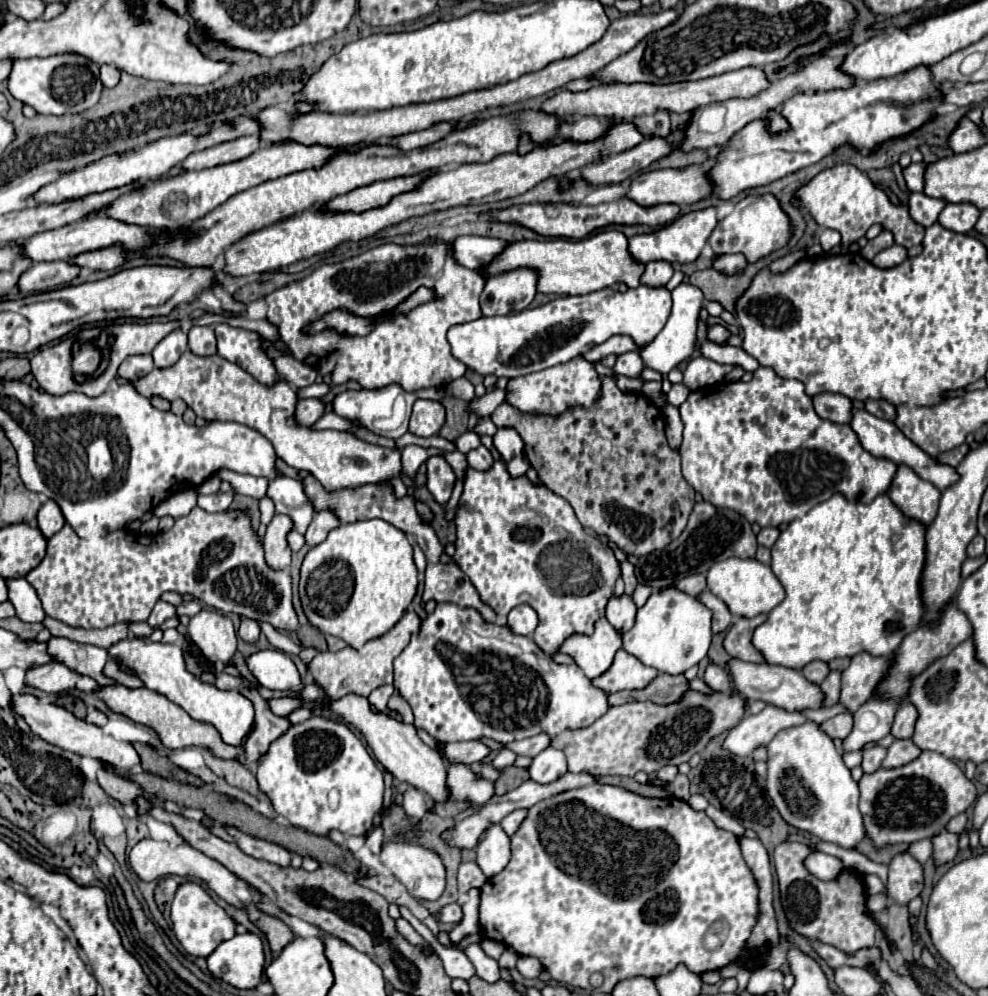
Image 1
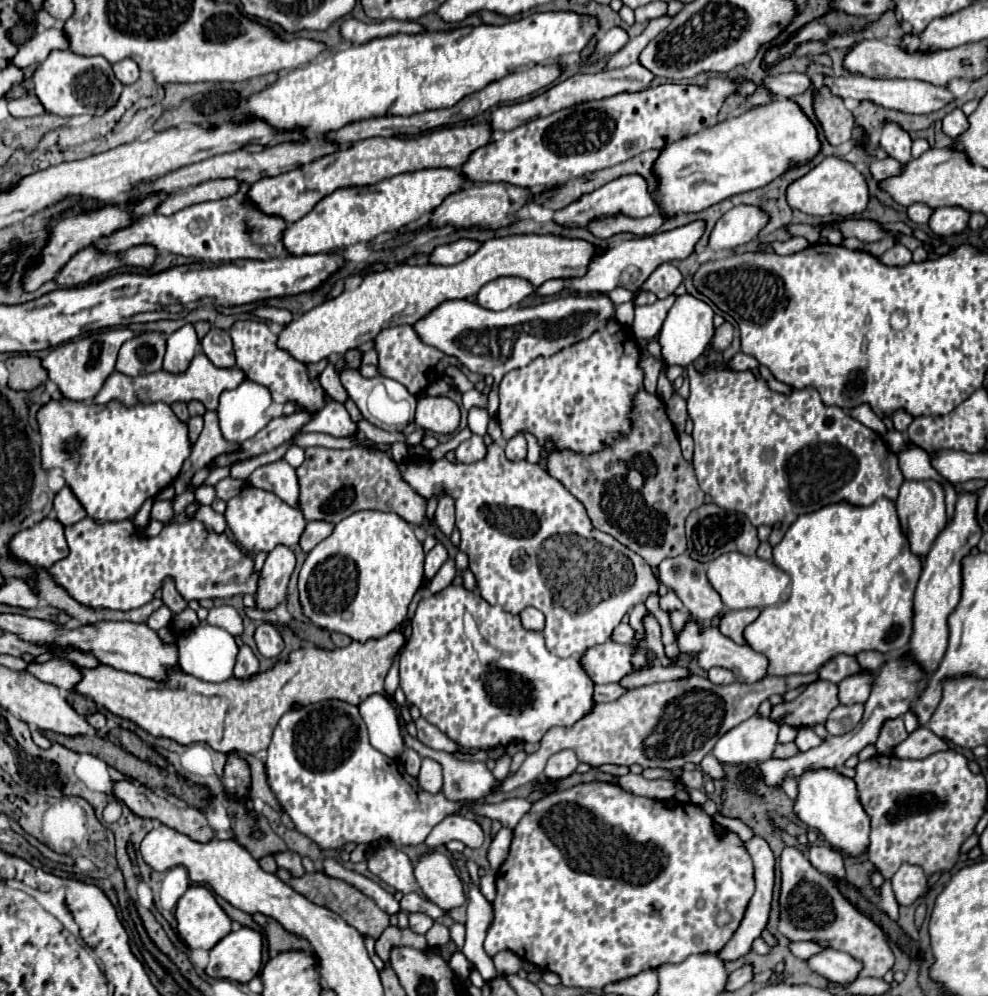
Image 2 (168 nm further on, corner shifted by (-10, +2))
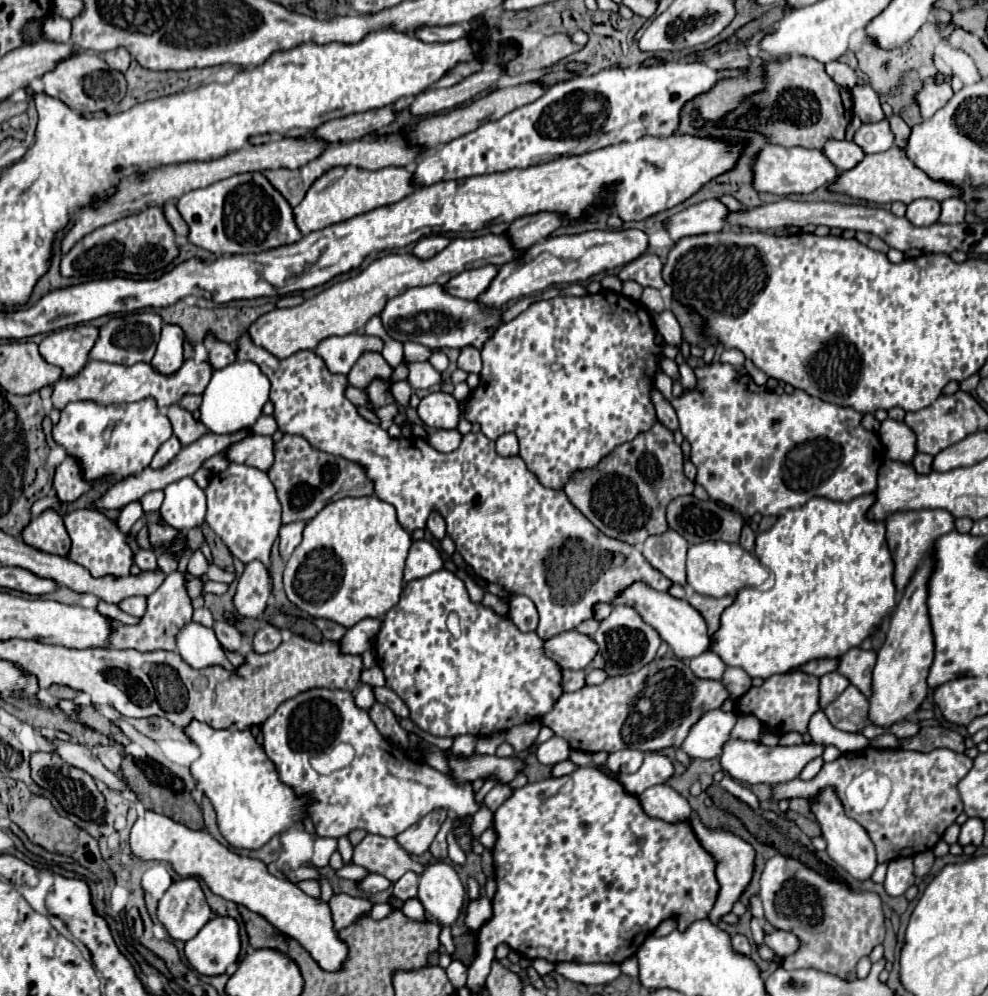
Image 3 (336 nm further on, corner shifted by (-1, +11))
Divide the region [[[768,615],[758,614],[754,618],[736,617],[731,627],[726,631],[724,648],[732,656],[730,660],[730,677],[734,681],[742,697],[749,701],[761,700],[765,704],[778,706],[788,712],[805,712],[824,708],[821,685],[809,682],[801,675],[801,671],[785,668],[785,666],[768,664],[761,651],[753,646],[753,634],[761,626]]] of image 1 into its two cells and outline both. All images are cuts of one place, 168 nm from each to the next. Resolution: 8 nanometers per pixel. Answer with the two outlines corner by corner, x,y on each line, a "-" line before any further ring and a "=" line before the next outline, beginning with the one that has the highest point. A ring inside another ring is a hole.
758,614
754,618
736,617
731,627
726,631
724,648
732,656
744,662
766,663
761,651
753,646
753,634
758,626
761,626
768,615
=
738,658
730,660
730,677
734,681
742,697
749,701
761,700
765,704
778,706
788,712
805,712
824,708
821,685
809,682
801,675
801,671
785,668
785,666
768,663
744,662

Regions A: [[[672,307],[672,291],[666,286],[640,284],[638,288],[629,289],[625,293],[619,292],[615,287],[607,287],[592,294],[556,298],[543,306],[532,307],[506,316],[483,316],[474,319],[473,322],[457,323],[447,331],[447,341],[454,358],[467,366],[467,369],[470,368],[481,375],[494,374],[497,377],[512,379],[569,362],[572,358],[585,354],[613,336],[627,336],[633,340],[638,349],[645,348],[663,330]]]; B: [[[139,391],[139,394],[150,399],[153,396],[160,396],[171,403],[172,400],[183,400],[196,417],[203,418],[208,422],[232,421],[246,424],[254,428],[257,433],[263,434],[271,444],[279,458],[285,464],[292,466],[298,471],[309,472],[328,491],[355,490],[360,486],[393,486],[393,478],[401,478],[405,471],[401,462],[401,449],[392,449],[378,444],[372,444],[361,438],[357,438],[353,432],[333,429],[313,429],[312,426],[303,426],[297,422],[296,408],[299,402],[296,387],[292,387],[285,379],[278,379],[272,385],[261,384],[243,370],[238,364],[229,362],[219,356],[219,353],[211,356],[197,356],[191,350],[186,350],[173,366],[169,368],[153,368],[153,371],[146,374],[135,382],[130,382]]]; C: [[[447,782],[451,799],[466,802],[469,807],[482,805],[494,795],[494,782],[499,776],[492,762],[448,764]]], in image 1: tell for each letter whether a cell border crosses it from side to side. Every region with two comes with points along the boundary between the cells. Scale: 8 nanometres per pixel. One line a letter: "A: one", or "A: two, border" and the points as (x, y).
A: one
B: one
C: two, border (468, 765), (467, 767), (475, 774), (493, 783)

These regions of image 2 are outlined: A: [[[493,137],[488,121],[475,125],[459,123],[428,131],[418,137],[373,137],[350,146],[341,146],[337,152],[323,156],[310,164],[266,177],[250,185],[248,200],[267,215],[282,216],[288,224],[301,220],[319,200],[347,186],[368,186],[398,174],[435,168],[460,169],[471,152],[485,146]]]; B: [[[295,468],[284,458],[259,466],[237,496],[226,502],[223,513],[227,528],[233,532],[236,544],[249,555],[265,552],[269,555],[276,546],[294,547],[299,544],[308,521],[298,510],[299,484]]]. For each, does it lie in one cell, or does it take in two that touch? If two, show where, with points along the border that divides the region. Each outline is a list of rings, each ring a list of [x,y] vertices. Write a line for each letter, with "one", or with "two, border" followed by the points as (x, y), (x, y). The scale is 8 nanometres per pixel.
A: one
B: two, border (247, 483), (272, 491), (280, 499), (297, 508)

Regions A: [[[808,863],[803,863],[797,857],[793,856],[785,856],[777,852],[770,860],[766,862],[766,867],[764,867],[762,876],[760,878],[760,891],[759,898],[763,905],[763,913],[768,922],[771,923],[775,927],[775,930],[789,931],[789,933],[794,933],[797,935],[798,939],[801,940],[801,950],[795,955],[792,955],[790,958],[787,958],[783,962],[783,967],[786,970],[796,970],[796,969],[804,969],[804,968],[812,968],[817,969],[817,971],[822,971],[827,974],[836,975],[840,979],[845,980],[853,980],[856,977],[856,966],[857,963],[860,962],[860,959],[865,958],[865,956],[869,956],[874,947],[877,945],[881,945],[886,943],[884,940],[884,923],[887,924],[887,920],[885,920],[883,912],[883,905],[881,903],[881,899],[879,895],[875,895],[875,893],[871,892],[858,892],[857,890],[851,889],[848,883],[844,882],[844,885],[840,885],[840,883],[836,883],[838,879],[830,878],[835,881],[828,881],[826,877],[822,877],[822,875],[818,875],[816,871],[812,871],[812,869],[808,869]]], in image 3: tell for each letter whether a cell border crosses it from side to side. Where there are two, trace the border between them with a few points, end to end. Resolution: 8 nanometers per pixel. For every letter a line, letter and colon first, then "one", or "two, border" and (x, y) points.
A: one

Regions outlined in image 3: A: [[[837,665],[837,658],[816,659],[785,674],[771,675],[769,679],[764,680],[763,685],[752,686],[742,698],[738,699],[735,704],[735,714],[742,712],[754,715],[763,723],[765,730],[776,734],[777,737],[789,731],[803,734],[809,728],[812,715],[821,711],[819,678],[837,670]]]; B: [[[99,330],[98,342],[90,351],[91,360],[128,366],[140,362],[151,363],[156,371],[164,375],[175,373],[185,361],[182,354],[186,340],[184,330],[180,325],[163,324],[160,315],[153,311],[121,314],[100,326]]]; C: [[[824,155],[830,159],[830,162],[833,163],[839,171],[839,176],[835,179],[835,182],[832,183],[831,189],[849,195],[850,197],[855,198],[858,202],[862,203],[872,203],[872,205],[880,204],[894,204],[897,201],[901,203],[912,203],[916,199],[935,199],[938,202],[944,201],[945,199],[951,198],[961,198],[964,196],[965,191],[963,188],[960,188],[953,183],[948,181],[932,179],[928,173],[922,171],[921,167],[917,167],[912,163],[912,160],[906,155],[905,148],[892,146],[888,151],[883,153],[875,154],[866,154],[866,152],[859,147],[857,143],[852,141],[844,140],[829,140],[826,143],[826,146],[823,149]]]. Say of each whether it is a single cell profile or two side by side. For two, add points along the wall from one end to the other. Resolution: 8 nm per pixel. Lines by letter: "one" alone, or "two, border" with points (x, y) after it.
A: two, border (788, 672), (803, 671), (819, 677)
B: two, border (163, 324), (156, 343), (150, 362)
C: two, border (866, 154), (855, 166), (840, 173)

